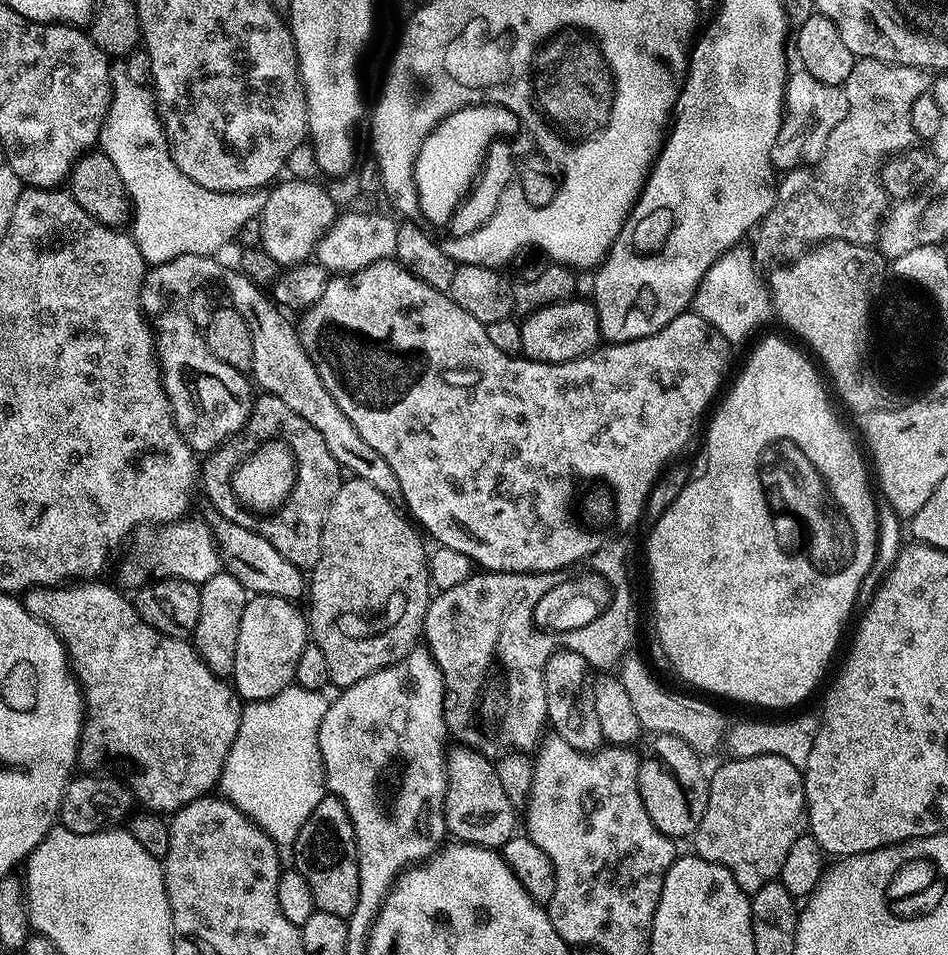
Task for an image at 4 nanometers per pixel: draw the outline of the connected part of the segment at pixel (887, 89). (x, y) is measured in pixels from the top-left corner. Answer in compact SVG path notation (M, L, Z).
M857 59L856 65L850 70L850 78L846 78L842 87L848 103L846 118L842 118L842 122L838 122L838 126L830 130L826 150L817 164L794 168L783 173L776 190L774 206L754 232L754 255L757 261L792 262L803 257L813 246L835 240L844 240L847 244L872 246L881 235L880 223L889 211L890 193L884 184L880 185L880 167L887 156L892 156L895 152L904 152L912 143L917 143L918 138L910 122L910 106L914 106L914 98L929 91L930 76L923 68Z

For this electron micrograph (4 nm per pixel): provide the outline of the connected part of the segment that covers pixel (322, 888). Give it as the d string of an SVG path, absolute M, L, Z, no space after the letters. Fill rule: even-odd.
M326 794L318 806L314 806L314 814L306 818L302 830L298 830L298 838L292 843L291 863L314 893L317 912L338 914L348 917L354 914L354 906L358 906L358 854L354 826L350 822L350 814L346 814L346 806L336 796Z

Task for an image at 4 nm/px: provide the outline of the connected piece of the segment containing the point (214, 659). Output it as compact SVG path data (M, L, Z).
M227 570L200 585L202 611L198 613L198 626L190 637L196 652L210 666L216 676L231 677L234 670L234 650L238 650L238 626L242 626L242 610L246 610L250 599L247 588Z

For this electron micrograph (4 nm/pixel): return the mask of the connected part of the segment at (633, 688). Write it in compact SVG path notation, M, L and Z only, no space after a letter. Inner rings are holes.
M636 660L633 664L627 664L625 663L619 669L618 678L622 682L622 686L626 686L626 694L630 694L630 702L638 713L638 722L645 733L681 739L697 754L712 752L719 744L721 746L725 743L724 716L714 705L699 700L699 698L704 699L699 695L696 695L697 697L683 696L680 692L671 692L670 689L663 688L652 677L653 669L647 663L644 665L642 661Z

